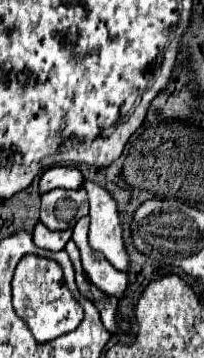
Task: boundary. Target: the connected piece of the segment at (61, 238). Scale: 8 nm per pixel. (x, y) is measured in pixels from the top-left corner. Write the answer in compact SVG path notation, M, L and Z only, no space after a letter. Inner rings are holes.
M38 222L36 228L34 228L34 242L36 242L36 246L46 248L46 250L52 250L52 252L64 250L64 246L70 240L70 236L72 236L72 230L52 232L42 222Z

